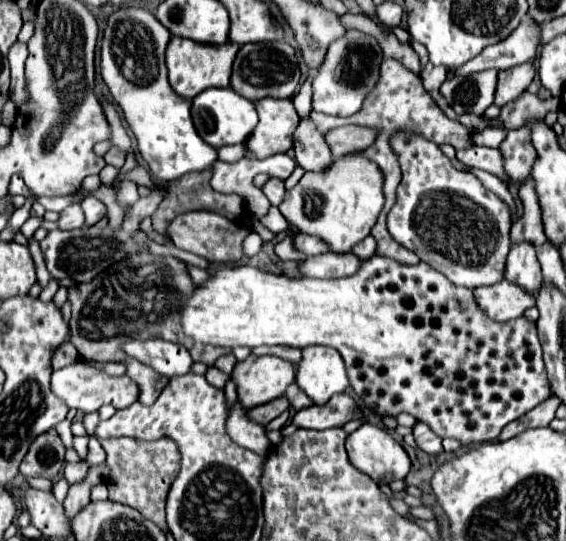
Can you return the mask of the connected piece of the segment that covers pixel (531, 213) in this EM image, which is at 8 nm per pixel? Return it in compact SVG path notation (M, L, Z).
M526 180L520 186L520 200L524 204L524 214L512 224L510 242L512 244L528 242L532 246L542 246L548 238L540 222L540 204L536 202L536 194L532 194L532 182Z

